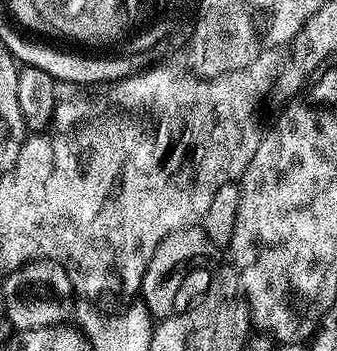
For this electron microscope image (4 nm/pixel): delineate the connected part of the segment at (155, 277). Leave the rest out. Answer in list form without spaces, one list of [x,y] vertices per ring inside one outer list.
[[[202,228],[179,230],[175,234],[170,234],[159,245],[157,252],[153,252],[153,260],[149,260],[149,268],[145,268],[141,287],[141,301],[152,319],[162,320],[177,313],[175,301],[179,298],[179,289],[182,288],[183,281],[194,270],[214,271],[221,262],[215,254],[218,254],[217,248]]]

